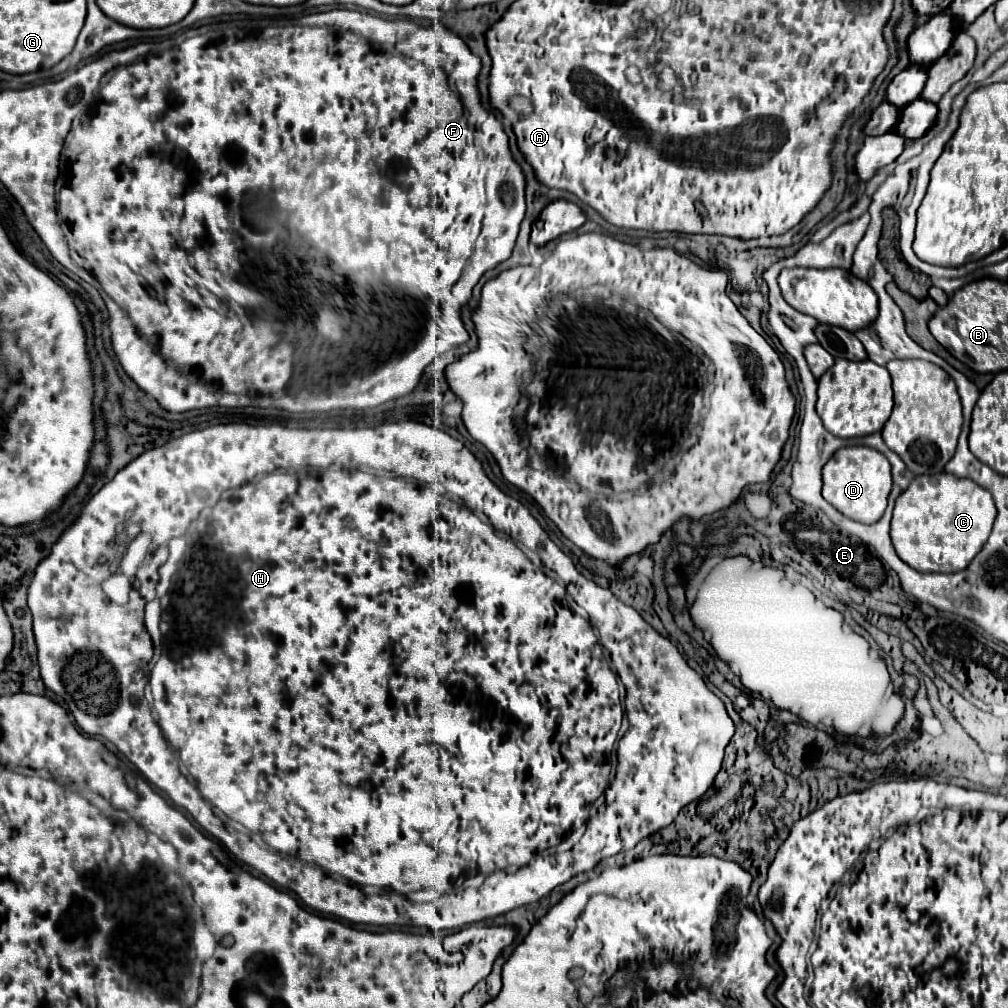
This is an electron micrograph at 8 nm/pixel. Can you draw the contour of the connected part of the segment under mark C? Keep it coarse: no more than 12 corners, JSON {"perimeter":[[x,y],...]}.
{"perimeter":[[947,472],[915,476],[891,538],[919,572],[965,570],[993,496]]}

